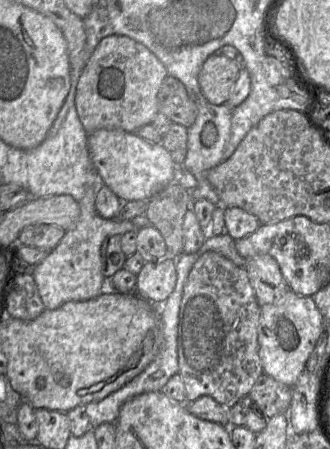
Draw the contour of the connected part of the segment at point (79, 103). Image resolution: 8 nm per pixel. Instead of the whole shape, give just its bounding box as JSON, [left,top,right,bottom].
[75,35,167,133]

